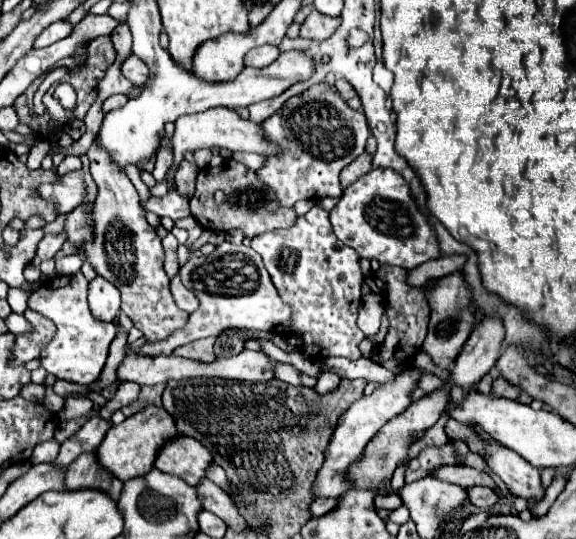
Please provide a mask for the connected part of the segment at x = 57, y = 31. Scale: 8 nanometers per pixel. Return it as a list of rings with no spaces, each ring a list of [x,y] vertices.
[[[58,21],[58,23],[52,23],[48,25],[48,29],[44,29],[40,33],[40,37],[36,37],[36,43],[32,45],[34,49],[40,49],[40,47],[48,47],[64,37],[68,37],[72,33],[72,25],[66,23],[66,21]]]

